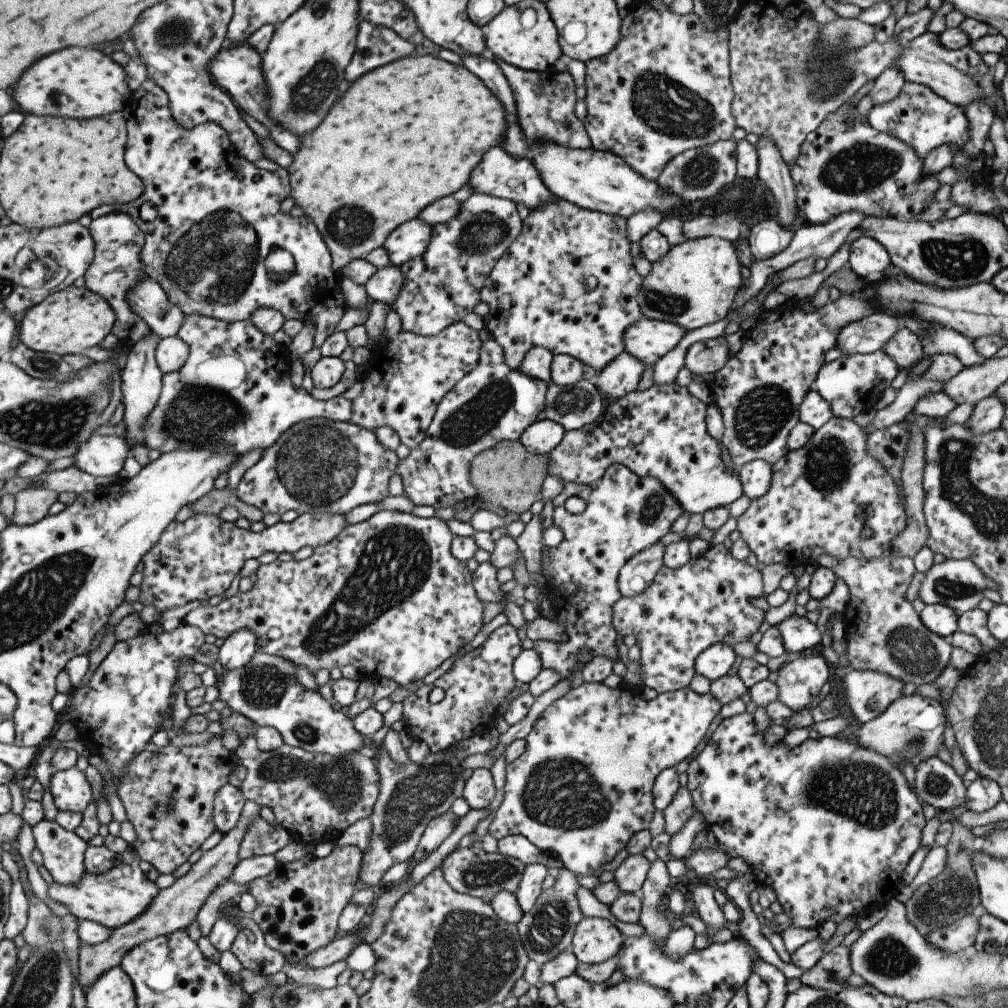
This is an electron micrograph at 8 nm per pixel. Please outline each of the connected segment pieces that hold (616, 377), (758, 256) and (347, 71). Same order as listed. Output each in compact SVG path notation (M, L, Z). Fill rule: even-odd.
M621 352L611 363L607 364L597 380L595 387L601 398L617 398L627 396L636 391L637 383L646 365L631 354Z
M761 218L761 222L749 228L747 243L749 243L751 256L755 260L765 260L776 256L787 248L793 233L773 220Z
M367 20L359 21L355 36L353 56L344 69L343 78L350 85L361 74L379 68L381 64L394 62L414 55L415 46L387 28L374 26Z

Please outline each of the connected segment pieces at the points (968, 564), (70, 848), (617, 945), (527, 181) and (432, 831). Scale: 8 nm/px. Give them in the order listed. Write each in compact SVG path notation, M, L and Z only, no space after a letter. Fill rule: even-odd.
M945 559L940 564L933 564L924 575L921 584L919 584L919 590L917 590L919 600L924 605L949 606L955 614L977 608L979 601L984 598L983 592L994 587L994 583L987 576L983 576L981 570L968 559Z
M42 819L31 830L42 866L53 881L63 885L77 884L86 872L84 853L88 845L73 831L63 830L53 820Z
M582 918L572 937L571 952L577 963L599 964L622 948L624 936L605 918Z
M495 146L479 160L479 164L471 170L471 176L467 180L467 186L471 186L473 193L489 194L489 196L511 200L515 205L523 205L528 210L546 205L551 200L551 192L543 186L539 172L535 170L535 164L527 158L511 158L503 148Z
M450 812L445 815L433 818L423 830L422 836L417 844L417 848L413 852L411 858L417 862L425 859L427 855L431 854L437 846L453 833L455 824L453 824L453 816Z

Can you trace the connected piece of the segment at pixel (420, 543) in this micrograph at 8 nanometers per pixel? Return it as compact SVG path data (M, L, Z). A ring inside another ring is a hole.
M381 510L363 522L346 525L330 542L313 548L313 554L305 560L279 561L276 559L269 564L260 565L255 570L257 581L248 592L241 589L231 598L225 598L215 606L200 605L195 610L187 612L183 622L199 628L203 635L211 634L215 638L222 639L227 639L227 636L239 629L249 630L256 636L258 650L286 658L294 666L301 666L313 674L320 669L329 671L334 667L340 669L342 666L351 665L358 673L367 675L371 679L383 677L393 680L402 687L413 681L423 679L440 666L444 660L456 654L463 645L470 642L482 628L481 618L485 604L479 601L473 591L471 571L468 570L465 563L457 561L450 554L451 535L447 524L435 517L418 518L413 514L405 514L397 510ZM271 627L281 631L281 636L277 640L267 638L267 630Z

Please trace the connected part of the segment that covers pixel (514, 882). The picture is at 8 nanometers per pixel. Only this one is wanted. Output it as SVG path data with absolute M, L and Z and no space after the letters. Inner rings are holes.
M478 844L466 848L456 847L441 862L443 880L449 884L451 890L471 897L478 897L487 903L491 900L491 896L497 895L497 892L501 892L501 890L514 894L523 870L524 866L519 860L498 852L487 854Z

